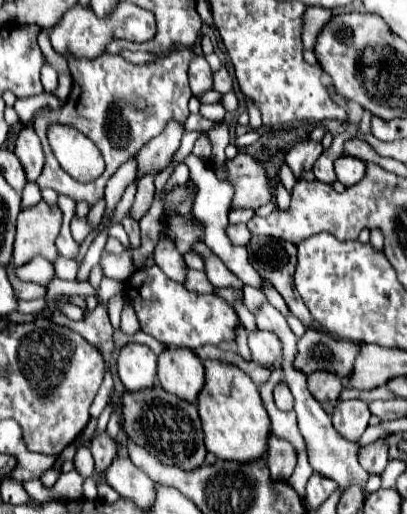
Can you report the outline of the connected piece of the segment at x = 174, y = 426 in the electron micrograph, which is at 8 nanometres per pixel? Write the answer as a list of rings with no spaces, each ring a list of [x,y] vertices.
[[[151,387],[145,391],[125,391],[119,399],[117,411],[121,413],[121,425],[127,439],[133,439],[139,447],[145,447],[153,457],[165,465],[175,465],[181,469],[195,469],[205,461],[203,429],[193,403],[169,395],[163,387]]]

